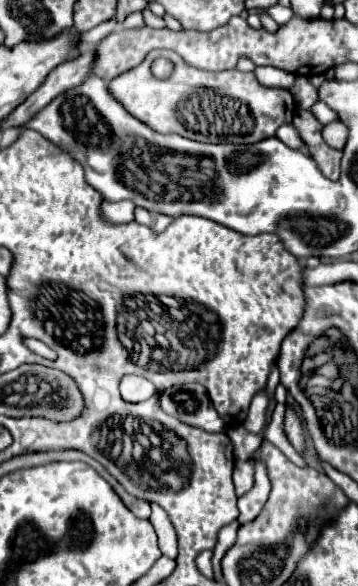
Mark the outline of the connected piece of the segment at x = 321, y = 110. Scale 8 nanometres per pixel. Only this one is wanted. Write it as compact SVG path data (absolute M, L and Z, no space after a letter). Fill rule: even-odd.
M318 100L318 102L310 108L310 112L312 112L312 114L316 116L316 120L320 120L322 124L328 124L328 122L336 120L336 112L330 110L322 100Z

